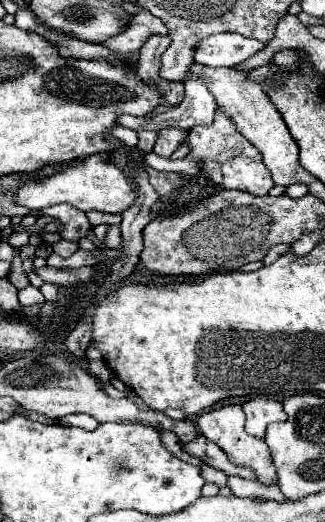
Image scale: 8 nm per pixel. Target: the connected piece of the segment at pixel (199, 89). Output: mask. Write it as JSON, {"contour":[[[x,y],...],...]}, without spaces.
{"contour":[[[186,80],[186,96],[184,100],[166,114],[156,114],[154,118],[138,118],[138,116],[120,116],[120,124],[140,130],[160,130],[160,128],[194,128],[194,126],[210,126],[216,114],[214,96],[206,90],[202,80]]]}

